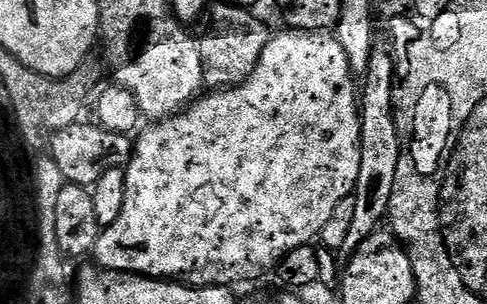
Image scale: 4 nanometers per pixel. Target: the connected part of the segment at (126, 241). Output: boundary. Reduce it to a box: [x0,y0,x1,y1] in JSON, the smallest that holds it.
[95,30,361,286]

